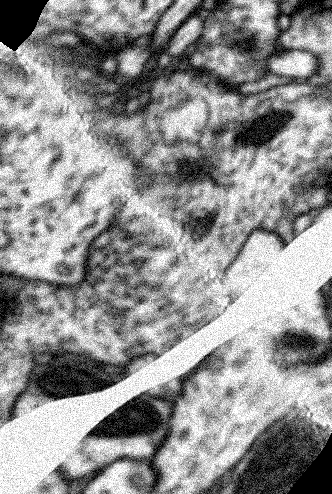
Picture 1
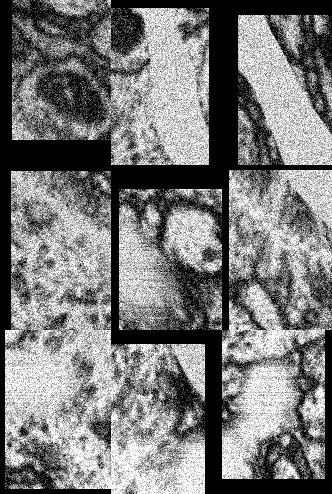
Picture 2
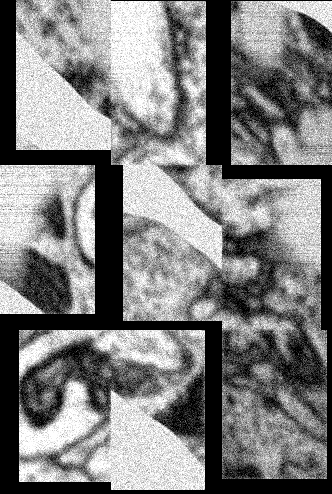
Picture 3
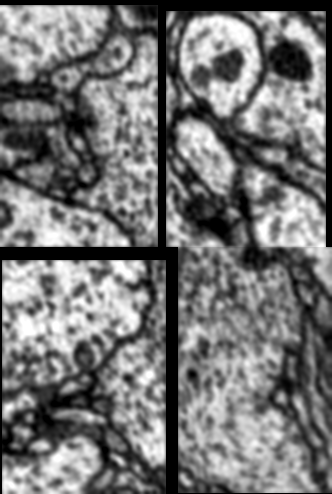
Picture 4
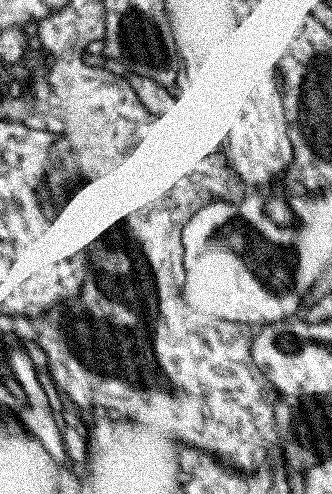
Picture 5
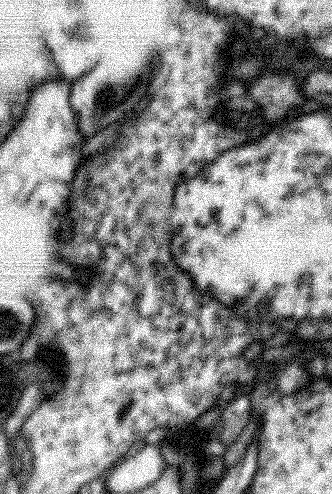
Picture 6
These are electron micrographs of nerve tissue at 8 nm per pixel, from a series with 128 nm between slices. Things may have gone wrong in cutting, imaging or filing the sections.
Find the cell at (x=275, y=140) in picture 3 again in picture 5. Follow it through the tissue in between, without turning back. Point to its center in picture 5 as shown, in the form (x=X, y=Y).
(x=71, y=487)

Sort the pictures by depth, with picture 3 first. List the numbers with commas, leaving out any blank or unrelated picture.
3, 5, 1, 6, 4, 2

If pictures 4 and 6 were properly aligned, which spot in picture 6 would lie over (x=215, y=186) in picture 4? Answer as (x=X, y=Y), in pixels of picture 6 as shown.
(x=83, y=142)

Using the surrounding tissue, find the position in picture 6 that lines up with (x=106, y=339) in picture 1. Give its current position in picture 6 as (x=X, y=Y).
(x=144, y=143)

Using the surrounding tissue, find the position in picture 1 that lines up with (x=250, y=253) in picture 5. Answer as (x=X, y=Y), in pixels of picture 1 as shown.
(x=290, y=336)

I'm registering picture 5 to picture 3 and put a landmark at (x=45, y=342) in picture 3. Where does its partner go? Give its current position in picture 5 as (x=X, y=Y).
(x=204, y=219)

